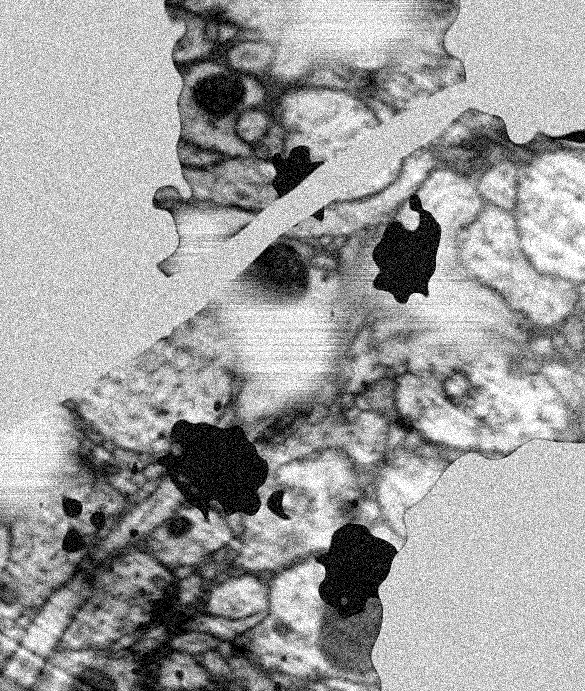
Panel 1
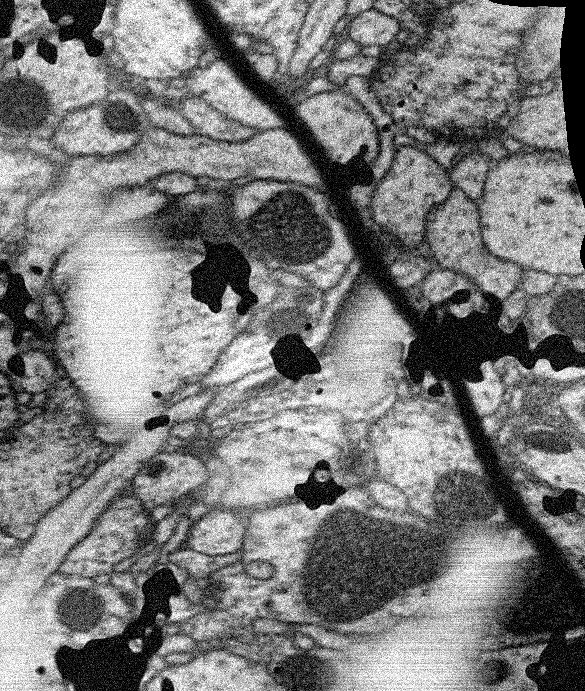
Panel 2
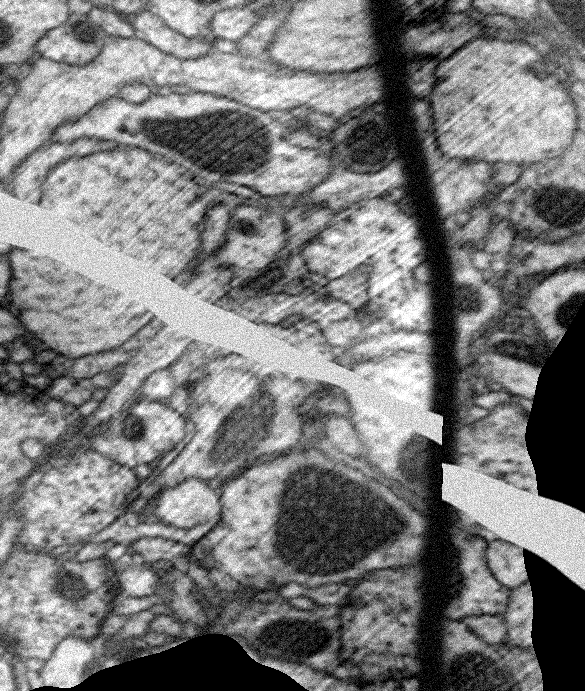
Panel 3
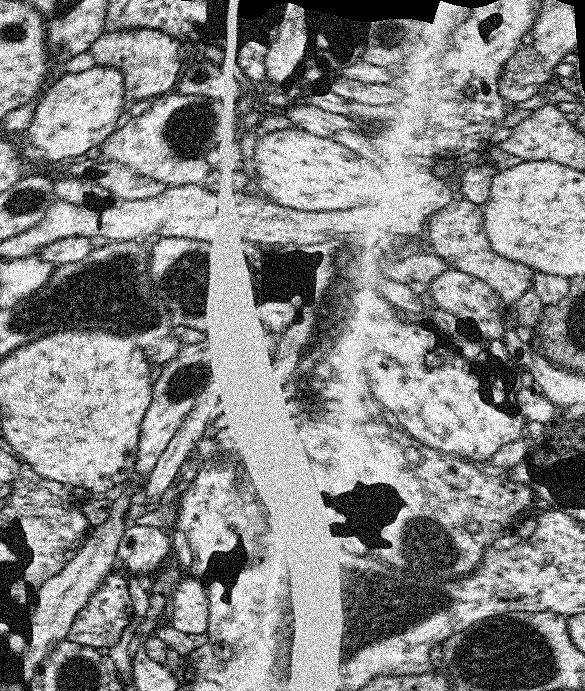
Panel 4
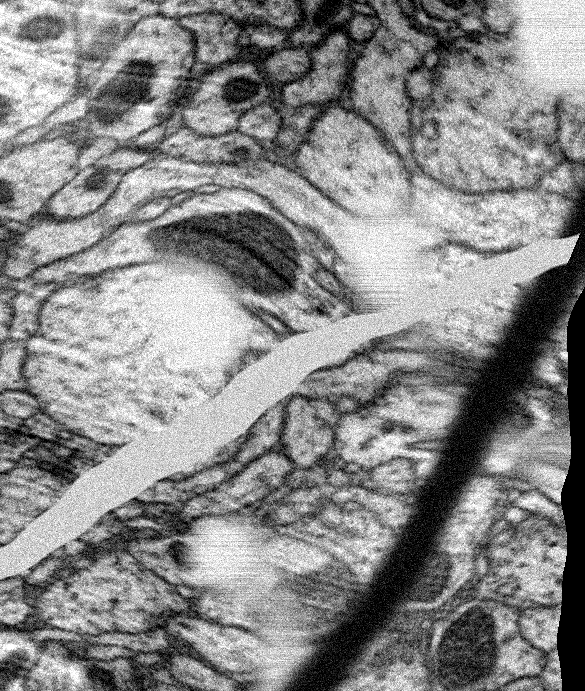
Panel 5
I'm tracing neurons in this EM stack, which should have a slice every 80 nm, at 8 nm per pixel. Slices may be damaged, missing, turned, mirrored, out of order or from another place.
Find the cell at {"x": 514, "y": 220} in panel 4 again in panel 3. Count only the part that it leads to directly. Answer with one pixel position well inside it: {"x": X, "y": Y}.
{"x": 488, "y": 106}

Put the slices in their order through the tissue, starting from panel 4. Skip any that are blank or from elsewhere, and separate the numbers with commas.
4, 2, 1, 3, 5

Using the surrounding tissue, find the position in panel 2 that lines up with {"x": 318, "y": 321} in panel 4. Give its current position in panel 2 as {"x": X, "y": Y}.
{"x": 362, "y": 280}

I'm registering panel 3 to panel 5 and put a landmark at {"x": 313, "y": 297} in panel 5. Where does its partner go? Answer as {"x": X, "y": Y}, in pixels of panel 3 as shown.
{"x": 288, "y": 160}

